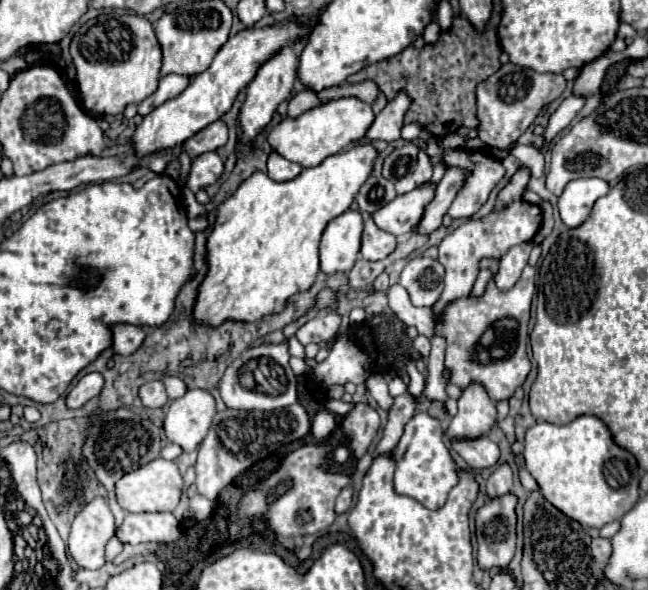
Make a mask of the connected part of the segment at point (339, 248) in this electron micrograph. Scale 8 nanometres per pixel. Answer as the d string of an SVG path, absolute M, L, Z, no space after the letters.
M349 209L343 215L329 221L319 245L321 271L329 275L337 271L347 273L357 259L361 233L363 233L363 219L359 211Z

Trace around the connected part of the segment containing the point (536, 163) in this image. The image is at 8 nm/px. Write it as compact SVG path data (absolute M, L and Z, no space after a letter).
M515 145L513 149L511 149L511 155L515 153L515 157L521 161L521 163L525 163L529 169L531 169L531 175L533 177L541 177L543 173L545 173L545 165L543 165L543 155L535 149L535 147L531 147L531 145Z

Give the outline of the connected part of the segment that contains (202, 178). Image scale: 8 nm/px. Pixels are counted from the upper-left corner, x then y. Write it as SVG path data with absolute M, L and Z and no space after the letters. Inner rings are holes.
M215 151L203 153L201 157L195 157L191 161L191 169L183 181L183 187L197 193L197 189L205 189L205 187L217 183L217 179L223 175L223 171L225 171L223 161Z

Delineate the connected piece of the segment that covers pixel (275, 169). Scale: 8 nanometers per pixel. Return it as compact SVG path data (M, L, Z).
M271 153L269 155L267 167L269 167L269 177L273 181L291 181L293 177L297 177L303 171L301 165L293 163L293 161L285 159L285 157L281 157L279 153Z

